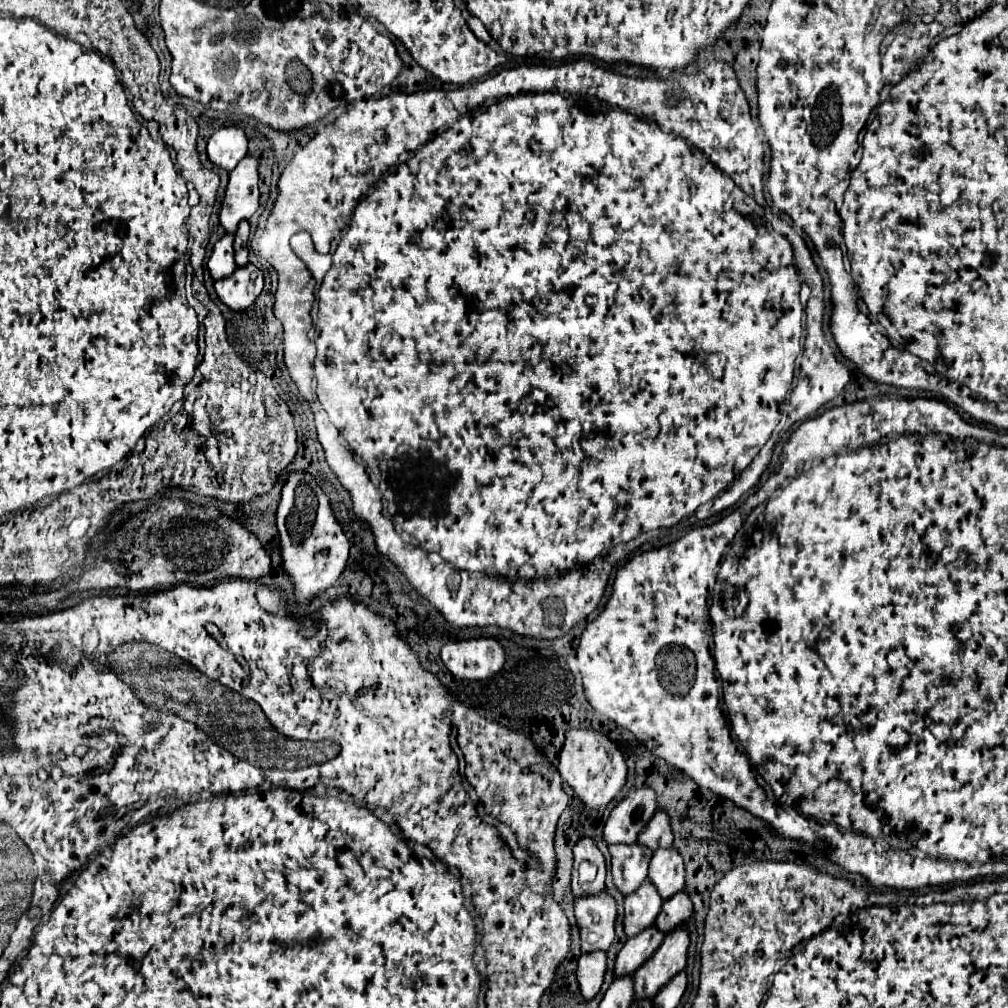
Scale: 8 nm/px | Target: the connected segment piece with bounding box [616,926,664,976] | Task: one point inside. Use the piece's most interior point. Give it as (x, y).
(638, 948)

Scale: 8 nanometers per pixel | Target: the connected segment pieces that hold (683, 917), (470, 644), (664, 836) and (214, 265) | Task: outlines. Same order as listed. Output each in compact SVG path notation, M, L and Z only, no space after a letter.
M680 890L668 900L664 900L656 924L662 932L668 932L674 930L678 924L684 924L690 918L690 914L692 914L692 900L686 890Z
M496 638L450 642L442 648L444 666L460 680L484 680L502 670L506 654Z
M658 810L646 828L638 834L638 844L646 844L648 848L672 848L672 828L670 828L670 816L664 810Z
M224 234L214 244L212 256L208 260L208 270L210 270L210 274L212 274L214 280L220 280L222 276L230 276L234 272L234 268L236 268L232 242L234 242L234 234Z

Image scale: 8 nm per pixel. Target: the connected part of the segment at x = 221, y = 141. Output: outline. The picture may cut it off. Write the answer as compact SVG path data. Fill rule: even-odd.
M222 126L208 140L208 158L226 168L228 172L236 168L236 164L246 156L248 140L242 128L238 126Z

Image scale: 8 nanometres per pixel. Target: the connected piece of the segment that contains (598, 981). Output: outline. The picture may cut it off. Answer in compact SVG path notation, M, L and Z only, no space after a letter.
M596 950L596 952L586 952L578 958L578 984L584 1000L592 1000L604 982L606 974L606 952Z

